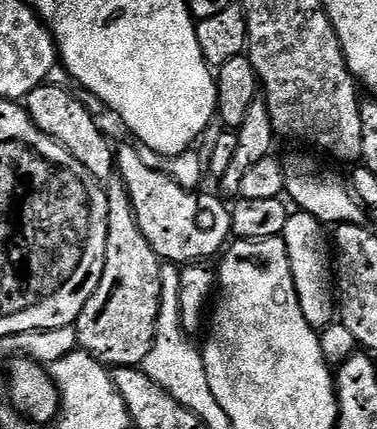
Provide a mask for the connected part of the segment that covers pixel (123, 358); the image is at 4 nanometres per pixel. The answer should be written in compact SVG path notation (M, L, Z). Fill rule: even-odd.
M119 181L107 184L108 212L106 221L106 249L104 250L104 268L102 269L102 281L98 281L98 289L86 301L82 313L76 318L76 342L79 350L93 355L100 363L109 368L140 367L144 362L146 353L154 345L154 333L158 325L158 313L160 312L160 298L162 297L162 277L160 268L162 260L158 253L146 241L146 233L138 229L138 217L134 213L134 205L130 201L130 193L126 185Z

